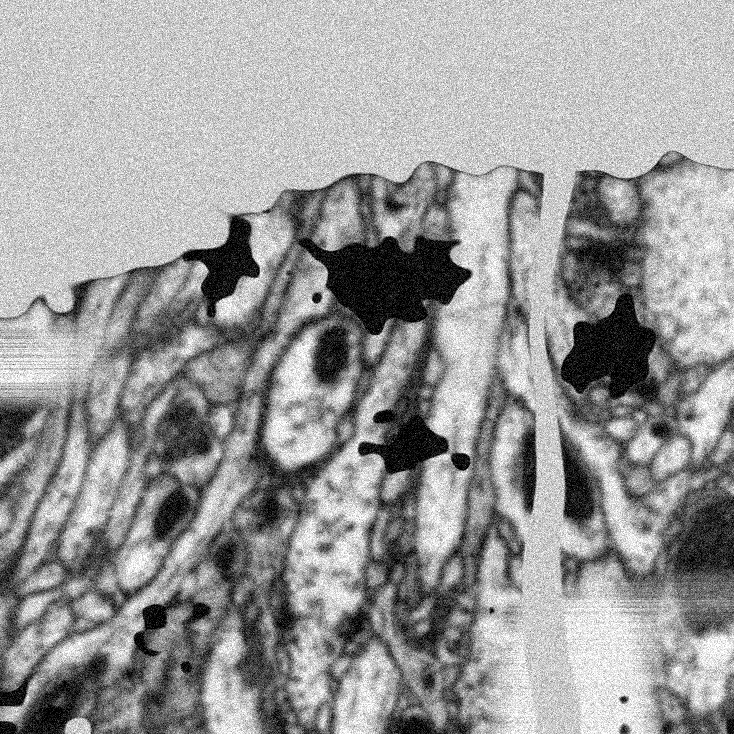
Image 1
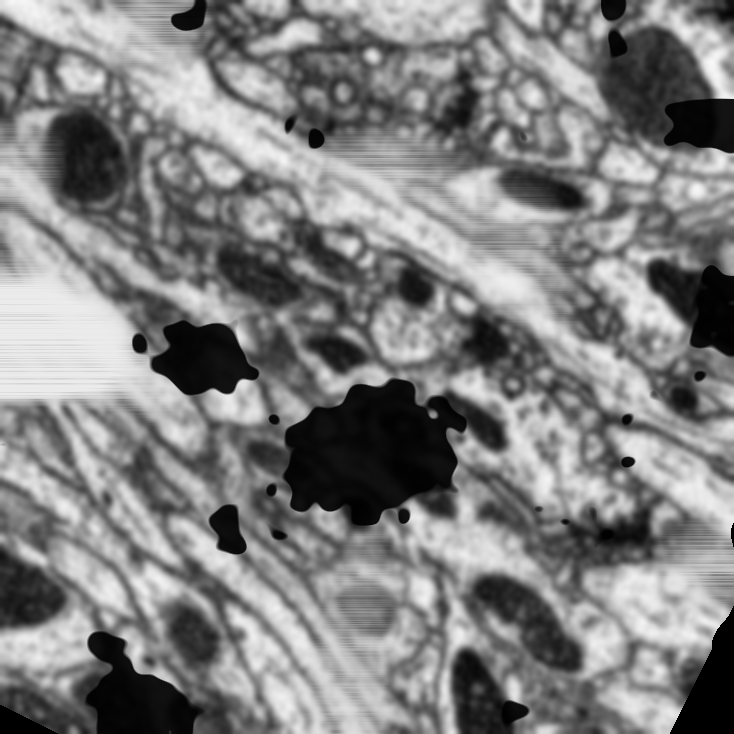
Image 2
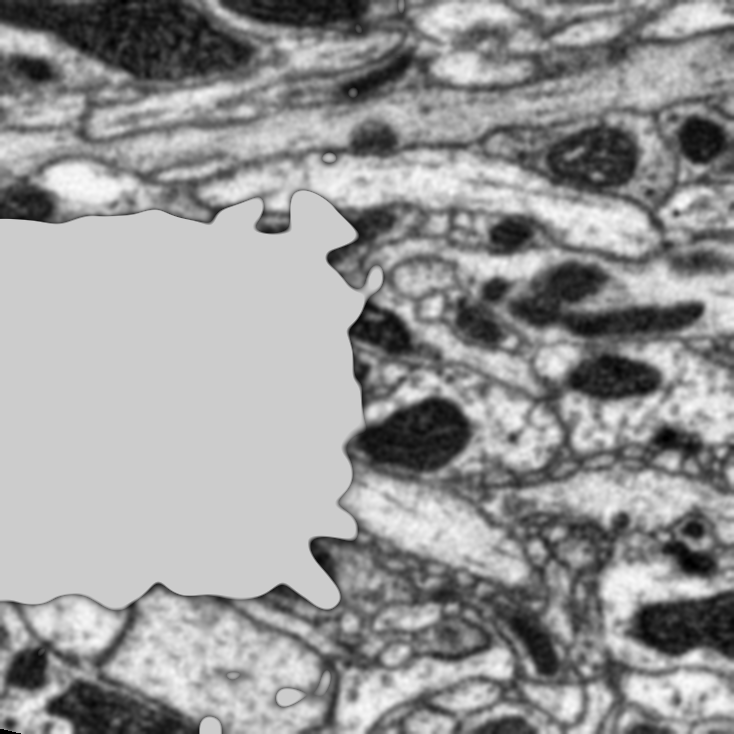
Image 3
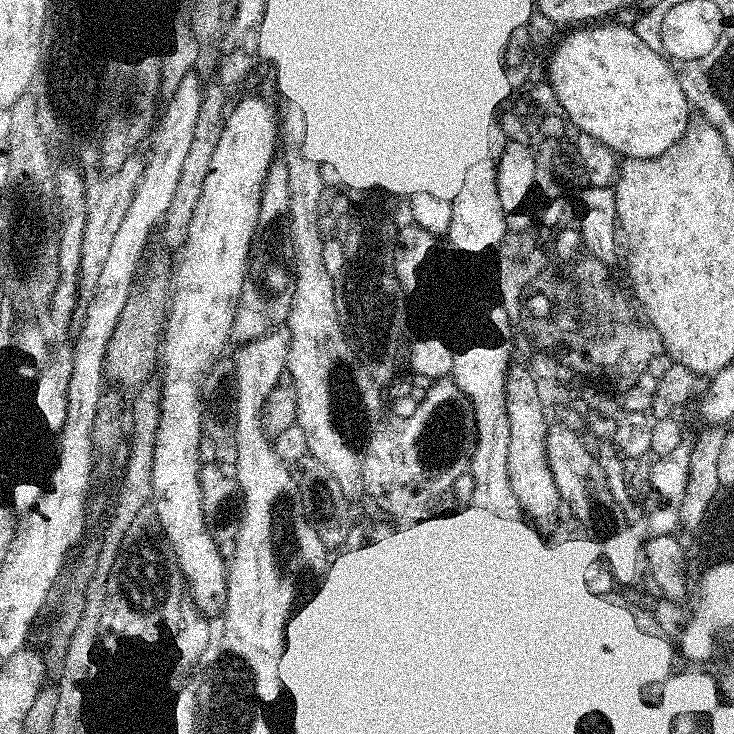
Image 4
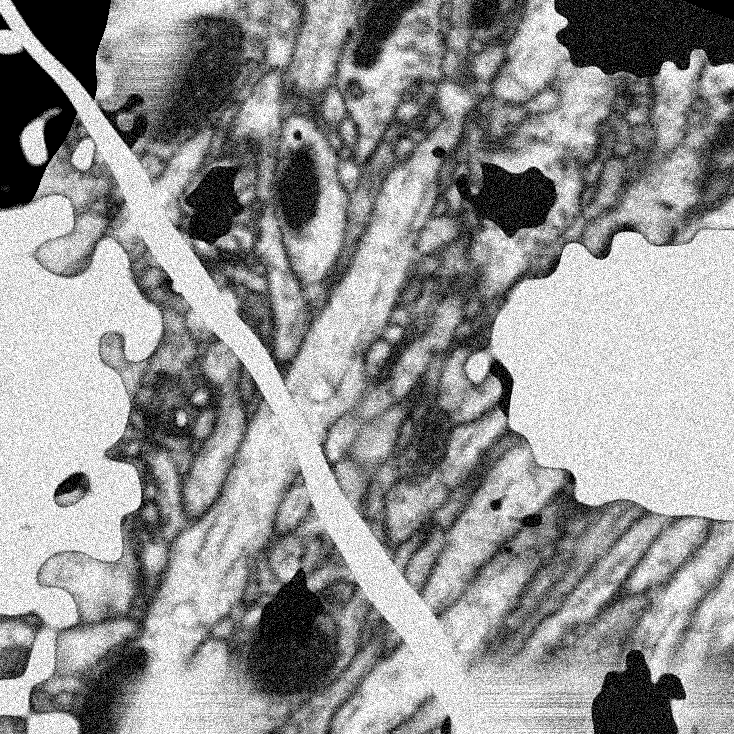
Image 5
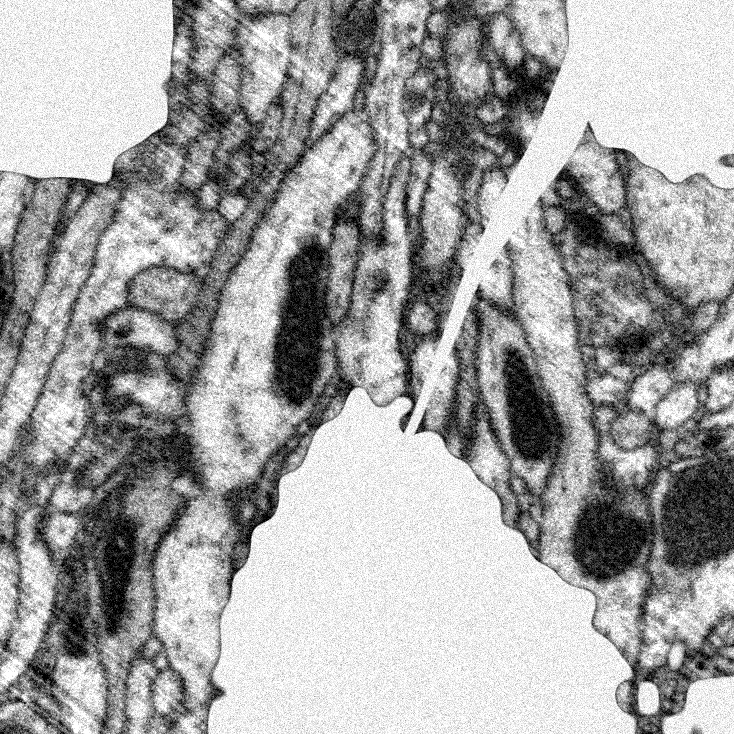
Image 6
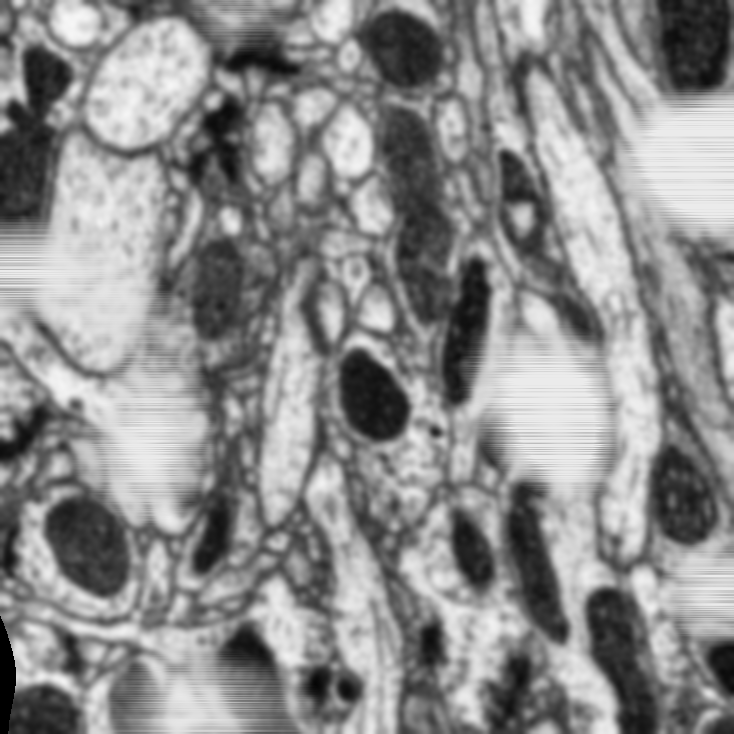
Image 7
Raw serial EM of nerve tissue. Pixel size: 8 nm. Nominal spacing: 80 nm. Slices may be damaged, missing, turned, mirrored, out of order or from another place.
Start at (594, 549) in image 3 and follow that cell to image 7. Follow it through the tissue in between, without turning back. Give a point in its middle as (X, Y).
(295, 565)

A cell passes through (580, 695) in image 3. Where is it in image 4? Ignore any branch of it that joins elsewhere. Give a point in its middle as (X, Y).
(665, 555)

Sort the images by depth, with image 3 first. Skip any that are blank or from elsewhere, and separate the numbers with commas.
3, 7, 4, 2, 5, 1, 6

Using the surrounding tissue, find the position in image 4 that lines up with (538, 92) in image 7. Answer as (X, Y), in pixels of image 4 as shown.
(240, 152)

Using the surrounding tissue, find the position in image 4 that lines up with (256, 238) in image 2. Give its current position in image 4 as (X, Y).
(396, 283)

